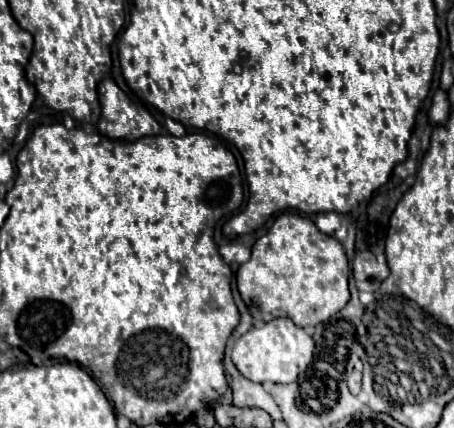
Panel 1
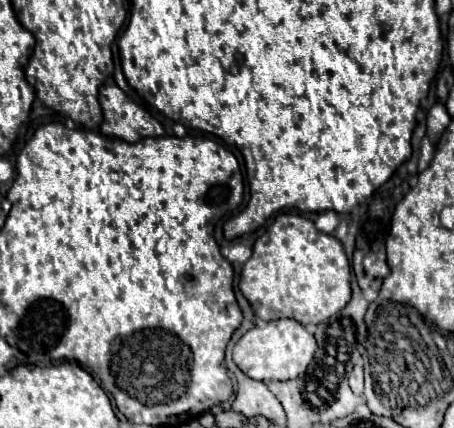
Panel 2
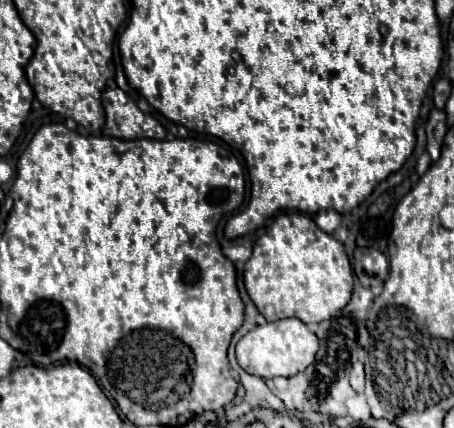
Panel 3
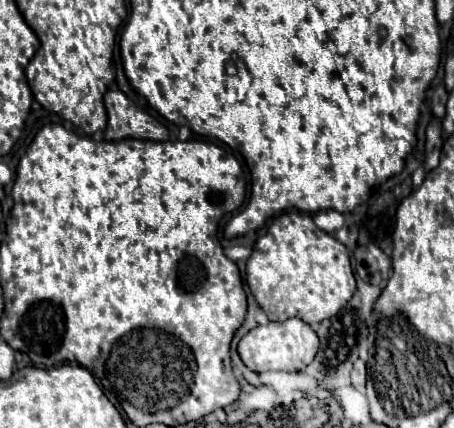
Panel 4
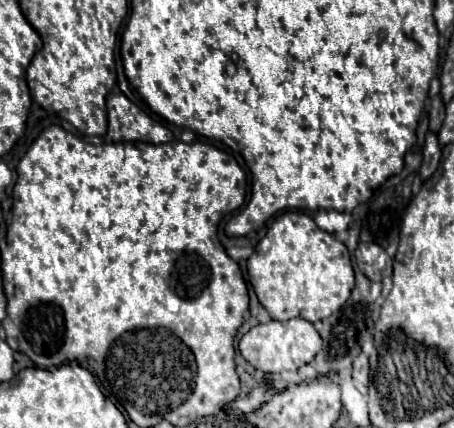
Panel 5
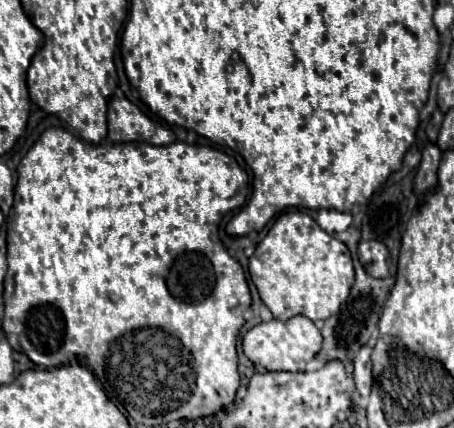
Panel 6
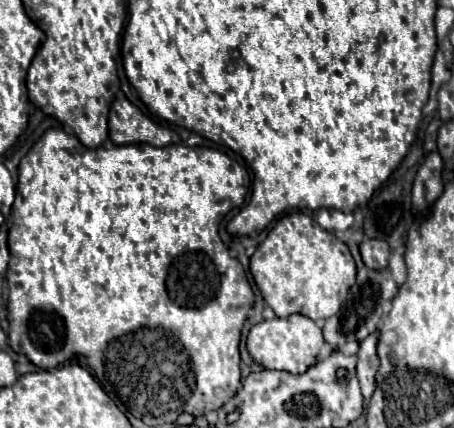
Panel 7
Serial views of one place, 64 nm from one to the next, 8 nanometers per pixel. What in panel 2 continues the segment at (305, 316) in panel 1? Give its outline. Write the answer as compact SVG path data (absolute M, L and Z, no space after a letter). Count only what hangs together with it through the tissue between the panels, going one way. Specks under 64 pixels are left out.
M284 212L278 214L266 234L256 240L254 252L242 268L238 286L244 298L250 302L254 314L266 322L278 318L292 318L302 326L320 324L340 312L350 300L350 262L344 254L342 244L334 236L316 230L314 222L304 218L302 214Z

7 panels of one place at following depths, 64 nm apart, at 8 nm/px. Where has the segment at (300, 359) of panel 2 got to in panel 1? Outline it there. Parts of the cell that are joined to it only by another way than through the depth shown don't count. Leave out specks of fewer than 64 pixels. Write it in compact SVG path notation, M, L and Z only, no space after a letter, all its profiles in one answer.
M276 318L266 322L260 328L248 330L244 336L240 336L232 350L232 362L238 368L238 372L252 380L252 382L278 382L278 384L290 384L298 378L302 370L312 362L314 358L314 340L310 334L306 334L300 326L296 326L290 318Z

